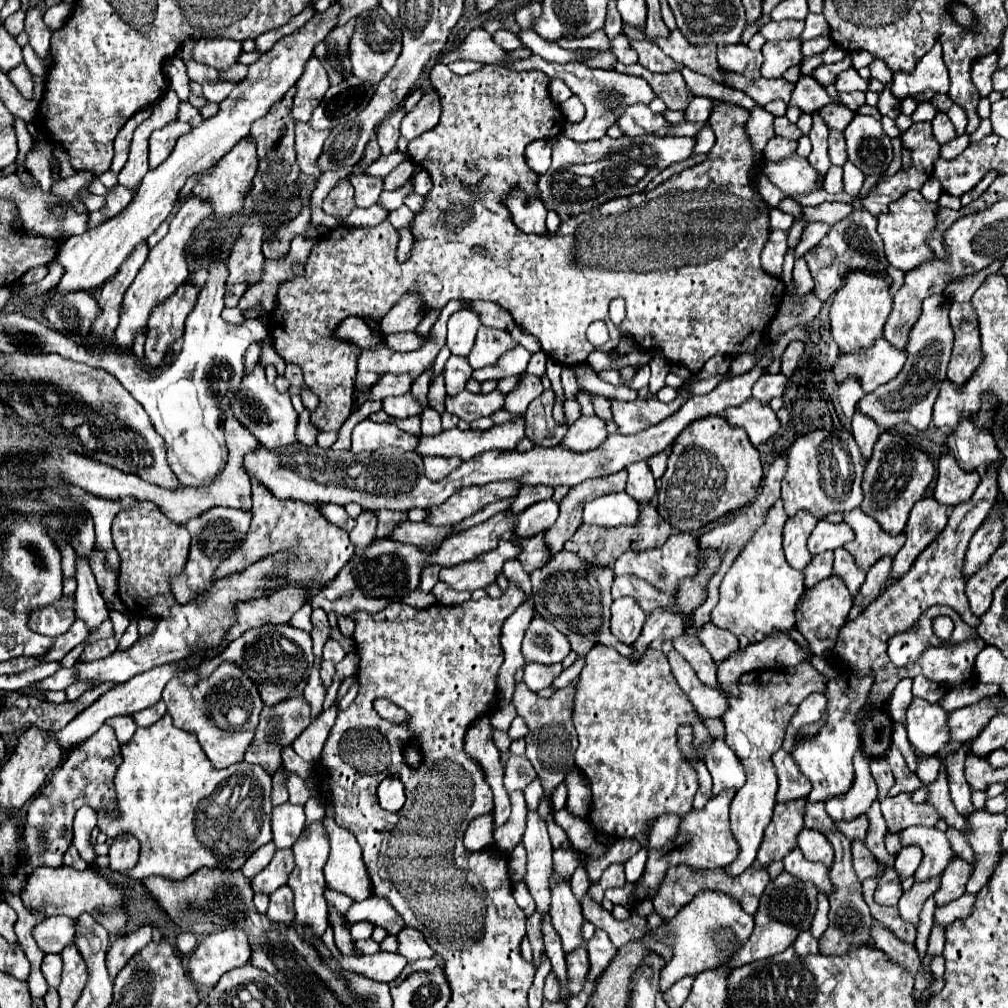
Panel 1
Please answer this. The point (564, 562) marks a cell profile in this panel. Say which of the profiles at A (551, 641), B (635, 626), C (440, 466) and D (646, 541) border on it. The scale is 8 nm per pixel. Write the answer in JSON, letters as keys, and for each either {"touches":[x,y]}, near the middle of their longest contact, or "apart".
{"A":{"touches":[556,628]},"B":{"touches":[610,623]},"C":"apart","D":{"touches":[586,559]}}

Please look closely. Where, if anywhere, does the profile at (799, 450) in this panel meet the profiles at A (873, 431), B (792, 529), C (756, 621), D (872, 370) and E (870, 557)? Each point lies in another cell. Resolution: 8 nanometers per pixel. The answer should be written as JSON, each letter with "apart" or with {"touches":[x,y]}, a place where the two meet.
{"A":{"touches":[857,445]},"B":{"touches":[808,511]},"C":{"touches":[783,509]},"D":"apart","E":{"touches":[851,510]}}

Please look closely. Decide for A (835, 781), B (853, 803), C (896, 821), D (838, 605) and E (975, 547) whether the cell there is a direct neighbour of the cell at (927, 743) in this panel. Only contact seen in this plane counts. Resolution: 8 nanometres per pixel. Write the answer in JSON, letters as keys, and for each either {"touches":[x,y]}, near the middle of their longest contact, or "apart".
{"A":"apart","B":"apart","C":"apart","D":"apart","E":"apart"}

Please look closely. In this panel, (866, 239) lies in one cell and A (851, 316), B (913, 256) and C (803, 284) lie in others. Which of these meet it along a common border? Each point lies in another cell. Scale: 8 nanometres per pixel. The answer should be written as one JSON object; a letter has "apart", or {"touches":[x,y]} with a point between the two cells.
{"A":{"touches":[858,270]},"B":{"touches":[882,242]},"C":{"touches":[809,273]}}

